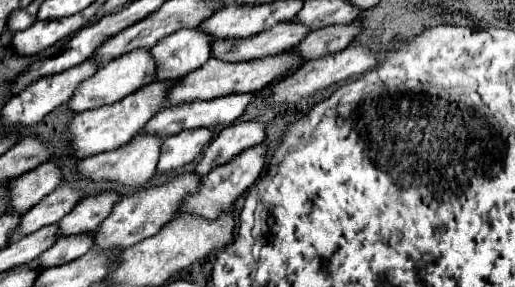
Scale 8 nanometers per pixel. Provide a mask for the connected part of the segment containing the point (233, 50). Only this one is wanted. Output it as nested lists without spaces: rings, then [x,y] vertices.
[[[285,20],[245,40],[237,40],[237,38],[215,40],[213,58],[225,62],[241,62],[241,60],[255,60],[261,56],[285,52],[287,48],[289,50],[295,48],[309,32],[311,30],[305,24],[299,24],[295,20]]]

